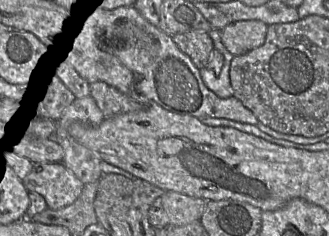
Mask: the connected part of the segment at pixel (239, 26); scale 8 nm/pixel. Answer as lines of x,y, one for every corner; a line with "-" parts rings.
260,20
236,21
221,30
221,40
233,56
243,55
265,42
267,29

